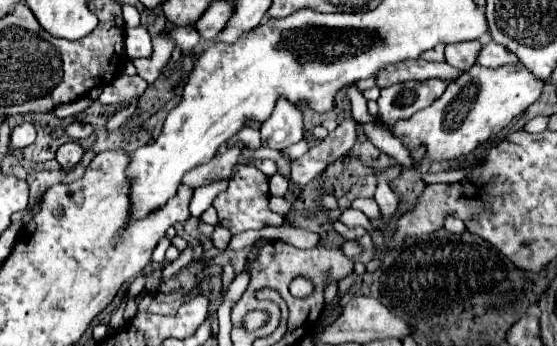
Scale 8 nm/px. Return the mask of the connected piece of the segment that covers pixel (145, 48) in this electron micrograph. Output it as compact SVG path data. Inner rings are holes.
M144 25L126 29L126 33L124 33L124 51L126 51L128 57L148 57L152 54L150 33Z

